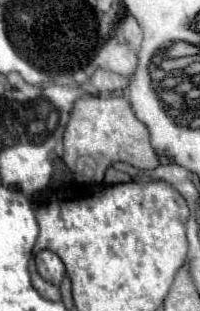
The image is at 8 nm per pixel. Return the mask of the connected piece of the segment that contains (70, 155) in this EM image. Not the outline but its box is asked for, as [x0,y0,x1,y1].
[63,97,159,183]

